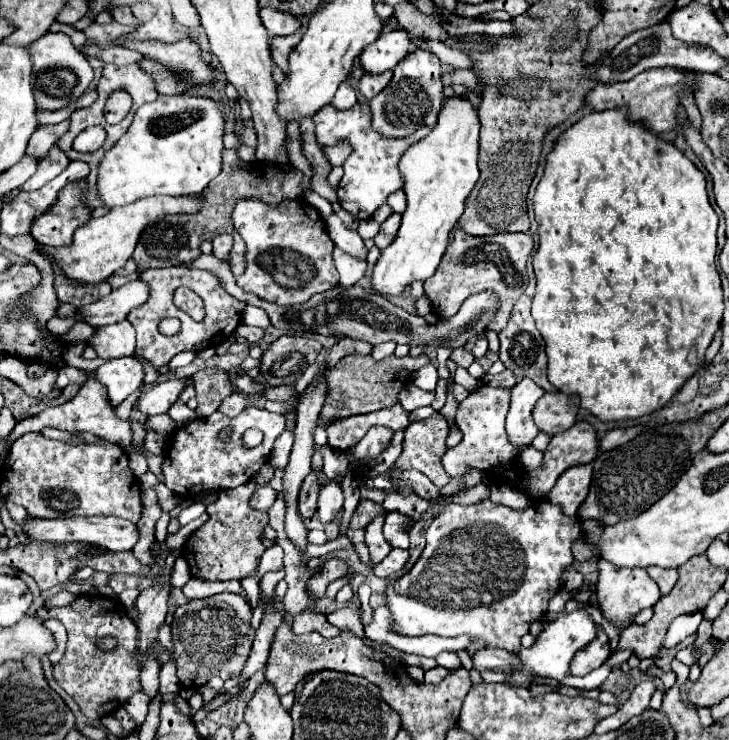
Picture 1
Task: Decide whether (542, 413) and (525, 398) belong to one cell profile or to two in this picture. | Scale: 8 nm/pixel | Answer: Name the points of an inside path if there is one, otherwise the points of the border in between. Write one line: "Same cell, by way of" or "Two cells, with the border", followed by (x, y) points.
Two cells, with the border (540, 431), (537, 428), (537, 426), (535, 426), (532, 417), (532, 411), (535, 407), (535, 404), (539, 401), (539, 398), (542, 398), (546, 393)

